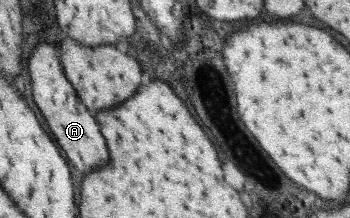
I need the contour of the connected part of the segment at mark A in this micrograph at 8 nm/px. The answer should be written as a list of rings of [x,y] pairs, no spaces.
[[[37,44],[28,58],[28,74],[31,82],[31,96],[40,116],[47,124],[46,130],[53,141],[65,152],[66,160],[79,172],[85,174],[107,162],[105,142],[97,130],[95,120],[89,116],[75,94],[75,89],[63,74],[57,48],[49,44]]]

